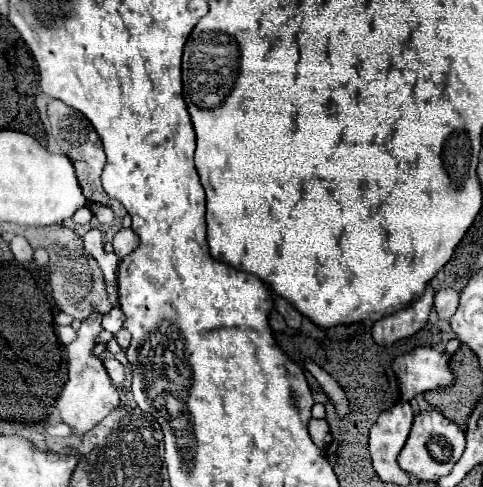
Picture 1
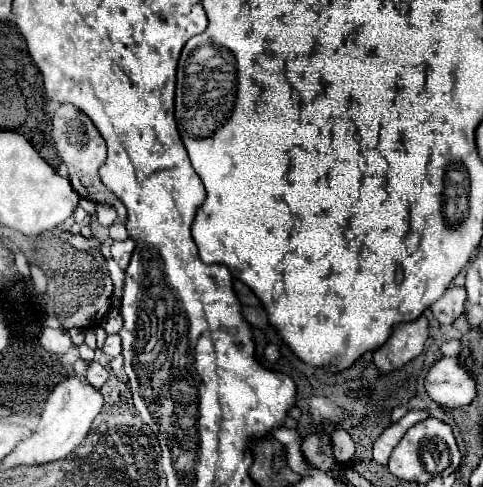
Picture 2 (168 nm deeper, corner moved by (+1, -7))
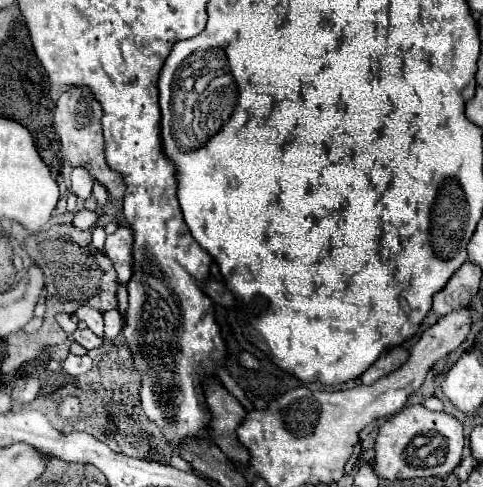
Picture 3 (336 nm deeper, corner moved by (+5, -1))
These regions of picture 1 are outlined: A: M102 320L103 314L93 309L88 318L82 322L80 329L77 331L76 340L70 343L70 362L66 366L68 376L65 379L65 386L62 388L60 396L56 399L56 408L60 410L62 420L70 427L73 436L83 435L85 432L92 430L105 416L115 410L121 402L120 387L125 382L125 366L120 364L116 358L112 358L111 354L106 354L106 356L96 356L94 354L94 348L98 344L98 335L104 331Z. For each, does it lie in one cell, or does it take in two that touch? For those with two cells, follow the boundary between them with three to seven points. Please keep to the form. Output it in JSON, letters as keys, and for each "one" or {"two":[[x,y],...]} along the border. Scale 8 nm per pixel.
{"A":{"two":[[104,356],[103,362],[109,378],[119,388]]}}

